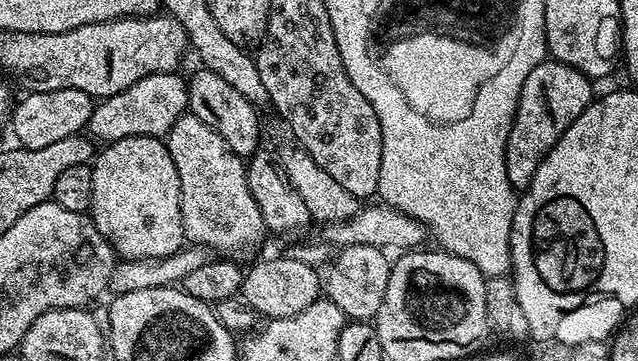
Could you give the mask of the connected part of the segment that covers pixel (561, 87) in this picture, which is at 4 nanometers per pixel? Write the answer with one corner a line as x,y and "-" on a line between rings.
546,57
523,81
523,93
519,97
517,116
513,118
511,133
507,137
505,160
507,161
507,181
513,190
523,193
535,177
535,169
555,149
559,137
589,108
595,98
594,80
588,79
579,69
563,65
558,59

